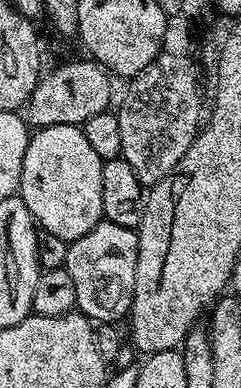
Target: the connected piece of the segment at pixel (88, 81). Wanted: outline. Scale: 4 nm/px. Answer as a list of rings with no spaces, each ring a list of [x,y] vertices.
[[[70,60],[59,68],[39,79],[36,90],[32,90],[29,100],[24,105],[24,116],[35,129],[48,126],[64,126],[65,124],[83,125],[88,118],[96,118],[96,114],[107,111],[110,105],[110,80],[112,76],[97,60]]]

